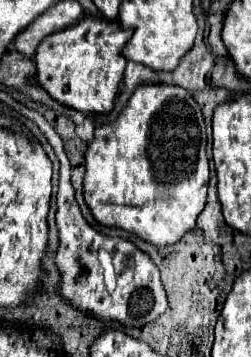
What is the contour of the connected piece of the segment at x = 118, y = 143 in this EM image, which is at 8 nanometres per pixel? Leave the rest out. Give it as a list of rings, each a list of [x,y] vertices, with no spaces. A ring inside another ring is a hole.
[[[143,84],[133,92],[117,120],[95,128],[95,136],[85,152],[85,202],[93,216],[105,226],[123,228],[153,246],[175,244],[185,232],[195,228],[195,220],[207,200],[209,160],[205,146],[205,120],[195,98],[179,86]]]

